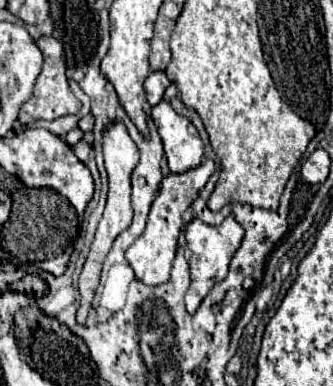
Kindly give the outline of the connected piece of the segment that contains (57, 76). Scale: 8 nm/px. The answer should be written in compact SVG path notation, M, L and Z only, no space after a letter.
M40 37L36 41L38 49L42 51L44 55L44 67L42 67L42 73L36 81L36 87L34 87L34 97L30 103L24 105L26 113L32 117L32 119L58 119L58 117L64 117L64 115L74 115L80 111L80 99L72 93L70 85L68 85L68 79L66 79L66 63L64 63L64 49L60 45L60 41L56 41L54 37Z

